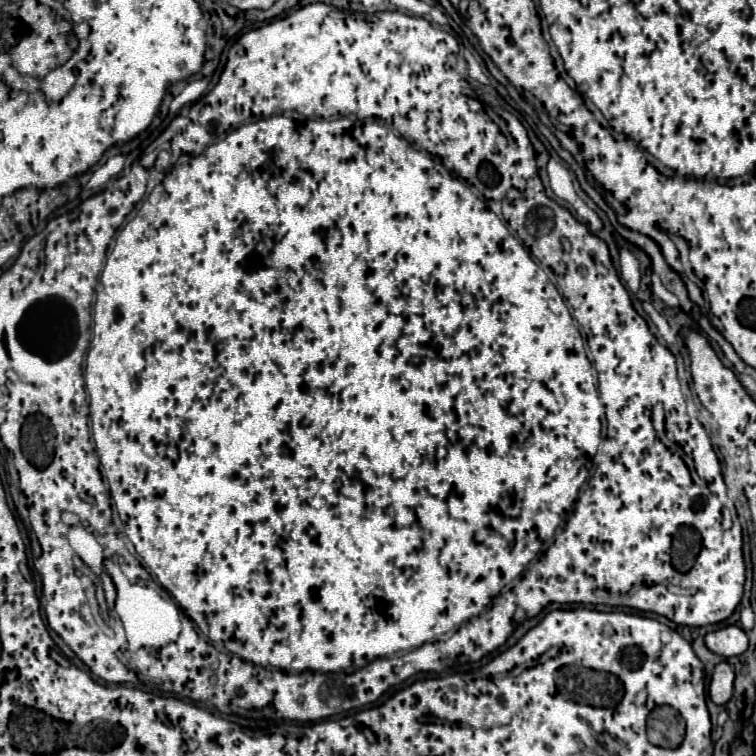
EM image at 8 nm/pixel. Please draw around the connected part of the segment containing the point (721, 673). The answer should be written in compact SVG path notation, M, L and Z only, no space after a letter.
M720 662L716 668L714 668L714 674L712 674L712 682L710 682L710 700L718 706L724 706L732 694L734 694L734 668L728 664L728 662Z

